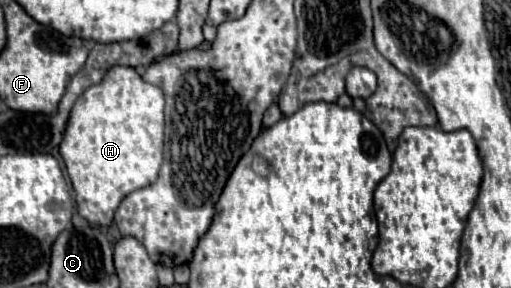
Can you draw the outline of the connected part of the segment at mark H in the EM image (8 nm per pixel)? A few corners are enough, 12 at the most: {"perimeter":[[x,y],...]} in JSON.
{"perimeter":[[109,68],[59,152],[77,212],[109,226],[157,180],[163,92]]}

